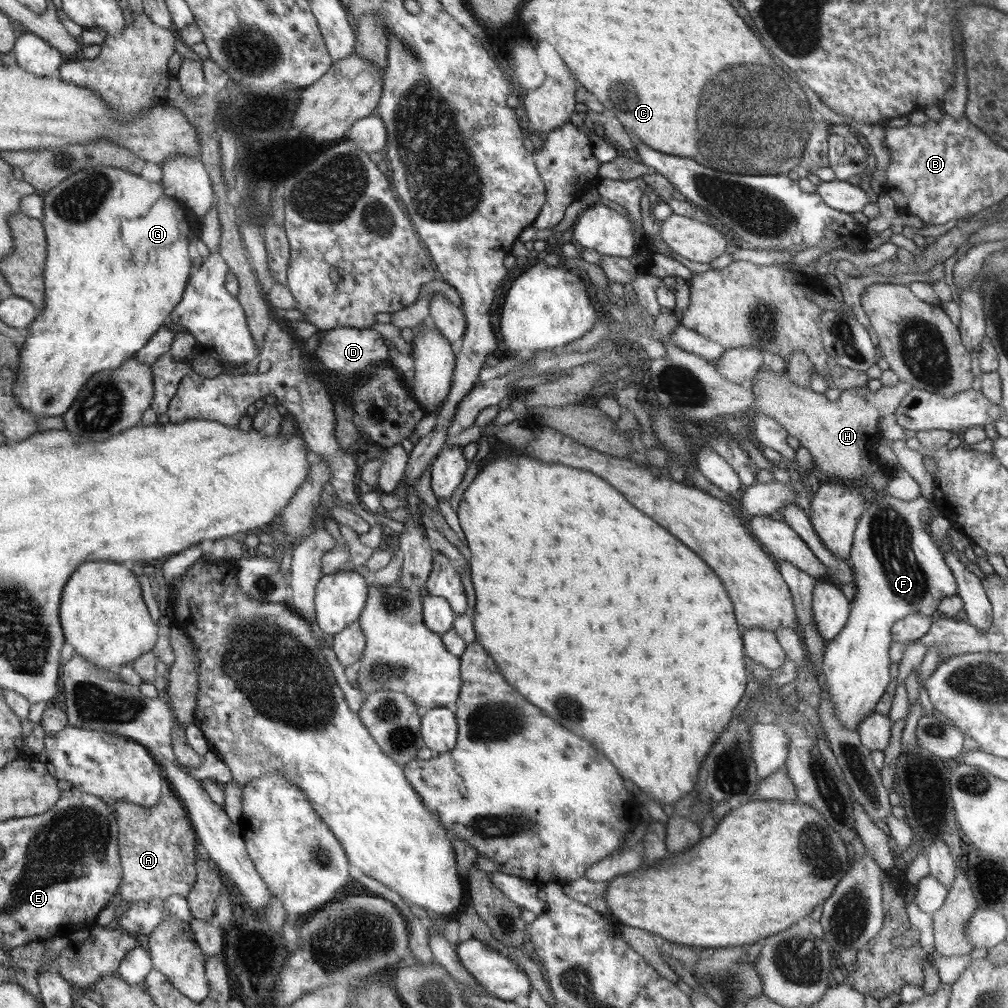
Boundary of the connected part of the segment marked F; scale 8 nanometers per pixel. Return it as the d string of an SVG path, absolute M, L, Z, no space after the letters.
M884 493L880 499L874 499L867 504L860 520L857 521L853 550L847 558L854 571L856 594L849 622L842 628L841 634L826 642L821 670L821 678L827 685L831 696L829 700L835 709L833 714L846 730L857 730L858 725L874 713L876 702L880 702L880 698L886 692L886 686L892 682L892 676L888 672L890 668L888 646L892 644L893 624L914 612L933 615L938 610L942 598L954 596L958 592L955 576L952 576L948 564L944 562L938 544L922 530L920 512L928 511L932 503L930 498L922 496L912 501L905 501Z

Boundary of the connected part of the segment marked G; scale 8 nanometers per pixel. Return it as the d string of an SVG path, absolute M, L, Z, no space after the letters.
M110 165L86 166L70 178L64 179L58 184L58 188L43 194L43 200L45 214L41 222L45 226L46 240L48 240L47 262L44 271L45 304L40 316L28 328L30 331L27 331L26 336L20 340L19 348L21 348L21 351L18 352L20 366L18 366L18 380L16 380L16 388L14 388L18 397L18 404L25 403L28 410L39 417L64 415L76 402L82 387L86 386L94 373L109 371L122 366L122 363L130 357L134 357L137 351L146 346L150 338L158 331L158 328L164 326L166 318L176 310L177 304L181 302L182 296L185 294L186 284L192 276L190 273L192 262L190 262L190 256L188 256L188 240L182 238L182 236L190 234L186 210L174 198L167 196L165 188L162 187L160 182L148 181L138 173L114 168Z

